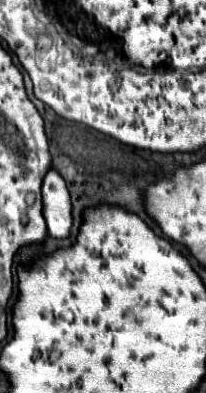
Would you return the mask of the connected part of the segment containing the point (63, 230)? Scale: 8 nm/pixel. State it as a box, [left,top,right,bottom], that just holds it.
[43,170,71,240]

